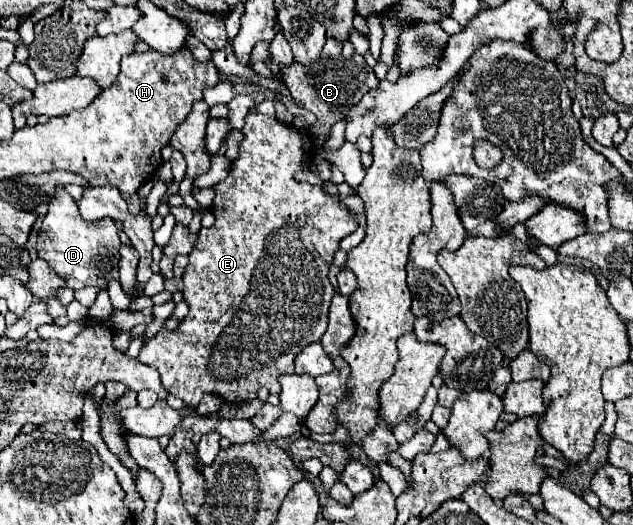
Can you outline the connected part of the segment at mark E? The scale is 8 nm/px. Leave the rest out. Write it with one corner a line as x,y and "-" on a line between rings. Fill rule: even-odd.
251,114
245,118
245,126
243,126
243,142
239,146
239,158
233,162
231,166
231,172
229,176
215,184
213,190
215,190
215,198
213,198
213,206
211,206
211,212
215,216
215,224
211,228
203,228
199,232
199,240
193,248
193,252
189,252
189,264
183,272
183,282
185,282
185,288
183,288
183,298
185,302
189,304
189,314
185,316
185,320
181,322
179,328
175,330
159,330
153,338
149,338
141,352
139,352
139,360
151,368
155,368
159,374
161,374
161,382
163,382
163,388
181,398
187,406
195,408
201,400
203,394
217,394
219,398
223,398
225,402
245,402
245,400
255,400
257,398
257,390
259,388
267,388
271,394
279,394
279,376
281,374
293,374
293,358
297,356
297,352
301,348
305,348
307,344
311,342
319,342
321,336
325,334
327,330
327,314
329,314
329,302
335,294
327,274
329,274
329,268
331,268
331,262
333,262
333,254
335,250
339,248
339,240
345,238
347,234
355,232
357,230
357,218
355,218
355,212
351,212
337,196
331,196
327,194
321,186
313,186
309,182
299,182
295,178
295,174
299,172
305,172
303,164
305,160
311,158
311,150
313,150
313,138
309,132
301,130
301,128
295,128
293,124
285,124
277,118
271,118
271,116
263,116
263,114

